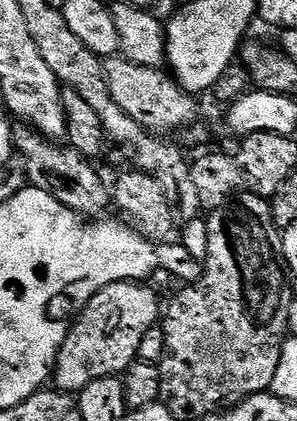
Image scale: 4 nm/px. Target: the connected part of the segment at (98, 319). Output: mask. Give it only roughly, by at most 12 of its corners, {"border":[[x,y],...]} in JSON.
{"border":[[140,281],[111,283],[75,316],[55,390],[123,376],[162,315]]}

